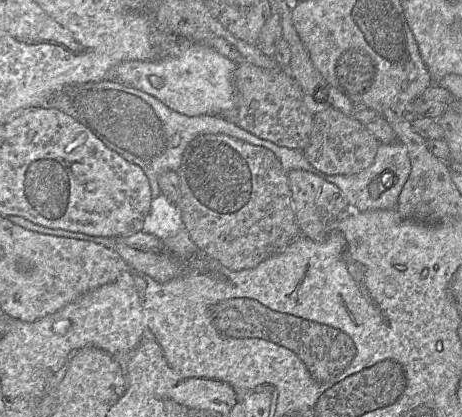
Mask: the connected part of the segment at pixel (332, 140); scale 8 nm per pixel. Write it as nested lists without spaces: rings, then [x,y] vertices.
[[[329,106],[313,116],[310,139],[303,154],[313,167],[326,174],[353,175],[373,163],[379,144],[356,118]]]

